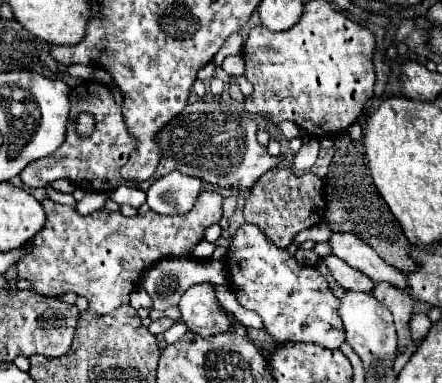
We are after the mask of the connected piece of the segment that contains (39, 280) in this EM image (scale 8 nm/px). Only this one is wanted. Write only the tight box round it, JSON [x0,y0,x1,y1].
[18,192,222,314]

